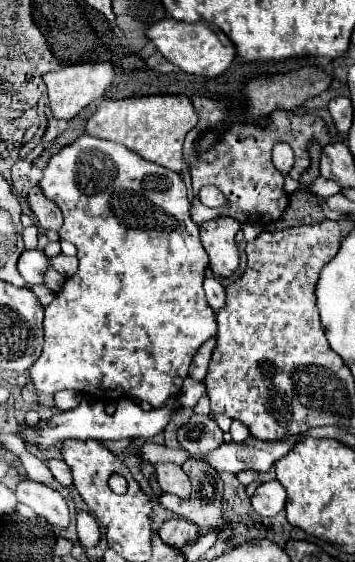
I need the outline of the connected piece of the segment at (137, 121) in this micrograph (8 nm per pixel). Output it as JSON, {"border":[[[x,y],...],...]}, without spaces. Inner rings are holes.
{"border":[[[185,94],[148,95],[148,97],[128,97],[120,101],[102,101],[96,113],[86,123],[86,133],[92,137],[102,137],[128,147],[146,161],[168,167],[176,173],[188,169],[182,159],[182,143],[186,133],[196,125],[198,115]]]}

